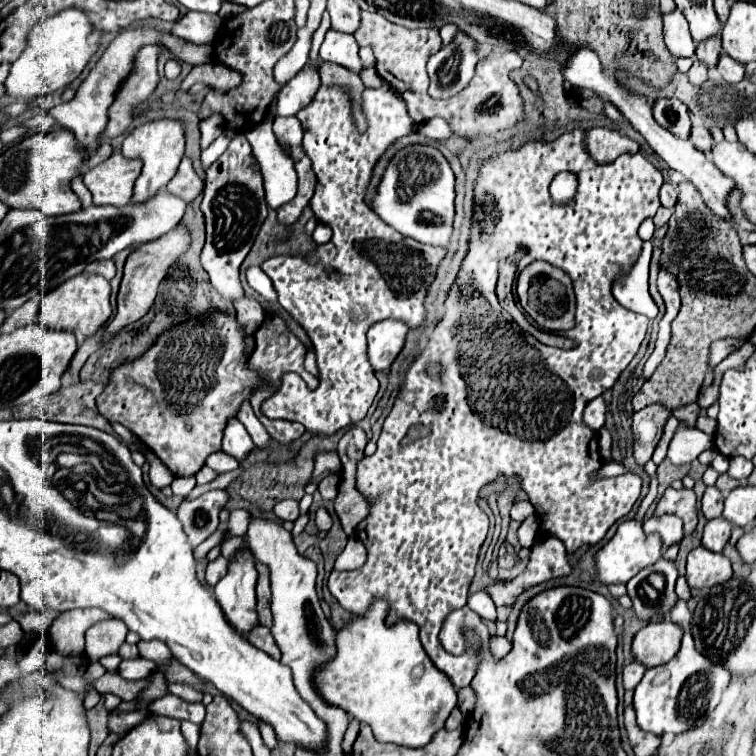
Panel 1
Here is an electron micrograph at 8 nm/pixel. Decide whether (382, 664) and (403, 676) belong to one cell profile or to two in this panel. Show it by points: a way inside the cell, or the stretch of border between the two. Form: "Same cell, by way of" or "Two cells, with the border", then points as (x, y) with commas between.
Same cell, by way of (392, 675)

